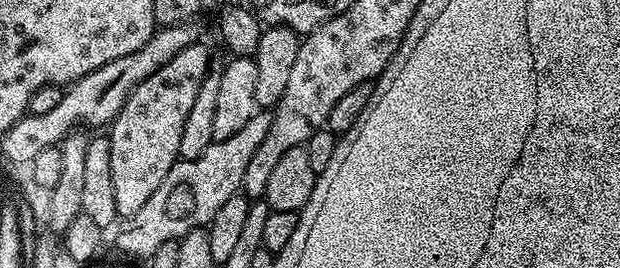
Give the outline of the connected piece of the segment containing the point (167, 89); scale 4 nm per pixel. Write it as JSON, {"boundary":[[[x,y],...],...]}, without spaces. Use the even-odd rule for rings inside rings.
{"boundary":[[[202,45],[175,53],[163,69],[151,73],[127,97],[123,109],[113,118],[107,131],[111,145],[111,182],[115,188],[115,209],[118,216],[130,217],[153,196],[171,167],[179,158],[179,141],[187,113],[199,97],[199,85],[211,66],[209,51]]]}

